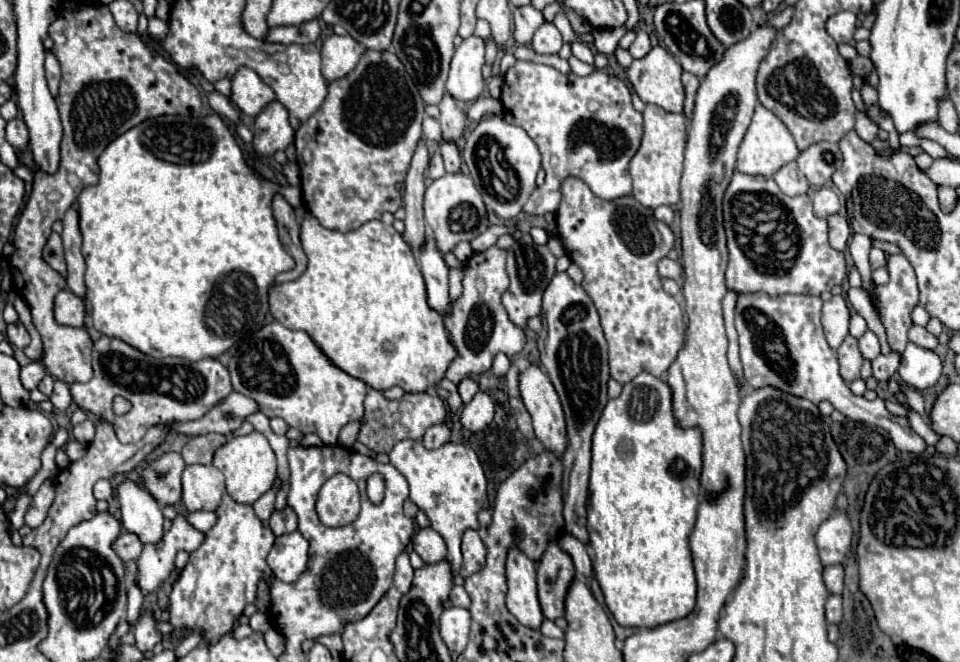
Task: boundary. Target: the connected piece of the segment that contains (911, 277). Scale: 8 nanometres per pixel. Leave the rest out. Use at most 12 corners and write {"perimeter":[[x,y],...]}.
{"perimeter":[[903,255],[889,257],[889,283],[873,285],[875,311],[893,351],[903,353],[919,303]]}

